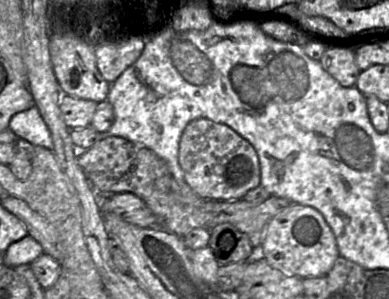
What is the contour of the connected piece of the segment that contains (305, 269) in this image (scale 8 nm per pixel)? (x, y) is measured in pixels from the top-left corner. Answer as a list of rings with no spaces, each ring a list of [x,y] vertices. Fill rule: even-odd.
[[[291,204],[269,221],[259,247],[271,267],[300,278],[325,276],[340,257],[335,235],[323,215],[300,204]]]

